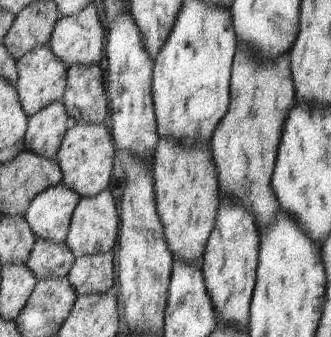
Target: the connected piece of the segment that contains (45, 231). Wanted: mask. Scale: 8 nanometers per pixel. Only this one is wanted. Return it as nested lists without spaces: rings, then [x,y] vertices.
[[[64,184],[50,187],[36,196],[24,217],[37,238],[56,244],[66,243],[81,199]]]

